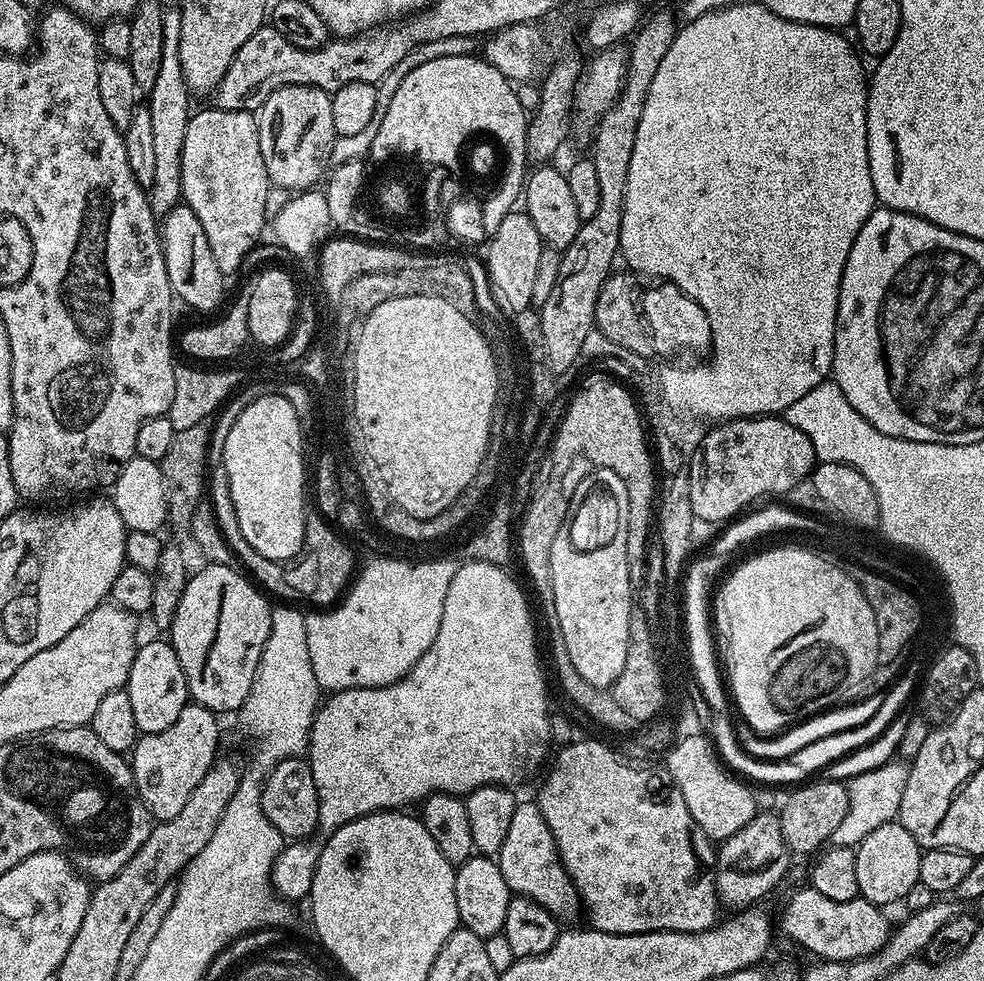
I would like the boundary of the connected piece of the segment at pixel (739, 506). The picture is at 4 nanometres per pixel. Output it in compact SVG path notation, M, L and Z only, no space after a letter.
M757 416L742 420L725 420L717 423L699 441L698 458L689 463L690 505L698 518L723 525L733 518L739 517L759 496L780 496L800 483L807 481L812 469L818 461L814 454L814 446L810 446L810 438L798 430L798 426L790 426L788 421L775 416Z

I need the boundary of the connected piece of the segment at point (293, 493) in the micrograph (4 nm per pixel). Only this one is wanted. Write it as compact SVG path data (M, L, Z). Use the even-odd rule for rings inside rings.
M271 393L246 406L238 414L238 422L230 426L230 434L222 441L224 457L222 463L226 470L230 498L234 502L234 514L238 514L238 527L242 529L242 538L262 554L279 562L292 562L300 553L300 436L296 436L296 416L292 412L296 407L279 393Z

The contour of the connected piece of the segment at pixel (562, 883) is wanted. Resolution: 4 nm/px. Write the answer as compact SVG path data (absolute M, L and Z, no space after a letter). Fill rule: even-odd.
M517 803L514 818L510 818L506 842L502 842L498 863L502 878L506 878L506 886L513 894L538 902L538 906L550 910L550 914L561 922L581 915L582 897L576 893L574 882L568 877L554 842L554 834L550 834L550 826L546 826L546 818L542 818L536 803Z

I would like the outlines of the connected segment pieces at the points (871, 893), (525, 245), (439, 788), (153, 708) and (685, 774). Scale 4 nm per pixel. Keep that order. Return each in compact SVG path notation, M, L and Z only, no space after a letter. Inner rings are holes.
M899 822L883 824L874 830L874 834L866 834L866 838L856 847L856 865L858 866L858 890L860 896L872 904L889 906L899 905L905 894L920 881L918 878L918 862L921 846L913 838L910 830L906 830Z
M524 210L508 212L506 218L502 218L498 230L490 233L486 244L488 253L484 256L484 264L488 267L488 284L492 287L492 296L497 306L508 318L514 318L522 310L532 307L534 277L538 274L538 258L544 247L546 245L540 239L538 229Z
M469 559L467 562L461 563L454 574L454 582L450 582L450 590L446 590L446 606L442 606L442 626L438 626L438 634L434 638L434 642L430 646L430 650L426 650L426 654L422 654L422 658L418 658L418 662L412 669L405 674L401 680L388 684L385 688L351 688L350 690L342 690L341 692L333 692L321 703L316 710L316 717L312 723L312 733L308 736L308 750L306 759L310 770L314 774L314 786L318 790L318 822L317 829L324 834L330 834L334 830L338 830L346 822L350 822L354 818L362 818L371 812L386 812L389 810L404 810L409 806L407 804L419 805L433 794L447 794L449 796L463 797L469 792L473 792L475 788L481 788L487 784L503 784L505 786L517 786L523 780L528 780L540 768L540 763L544 759L547 761L548 744L552 740L552 721L550 719L550 711L548 712L548 692L544 689L544 672L540 669L540 656L536 653L536 632L532 629L532 616L528 613L528 600L524 597L524 592L503 572L498 566L499 563L489 562L487 559Z
M167 639L152 640L148 648L137 647L130 666L126 691L134 706L134 722L140 734L158 734L178 719L178 714L190 703L186 674L178 662L178 654Z
M681 735L668 751L666 767L680 791L683 811L710 839L716 842L730 839L758 813L752 788L739 775L729 771L707 735Z

